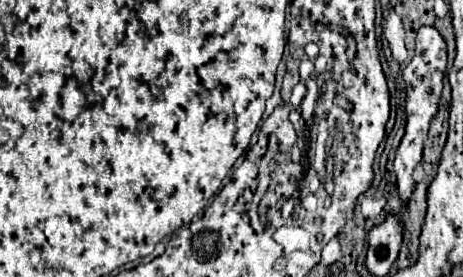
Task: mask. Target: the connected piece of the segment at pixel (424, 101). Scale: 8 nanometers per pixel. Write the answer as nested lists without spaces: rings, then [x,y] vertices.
[[[421,27],[417,31],[415,55],[413,55],[411,63],[403,69],[403,79],[407,85],[407,103],[405,103],[407,127],[405,127],[405,135],[401,139],[401,145],[399,145],[397,157],[395,157],[397,189],[401,199],[404,199],[404,194],[408,194],[408,189],[413,189],[411,173],[421,161],[421,147],[423,147],[423,141],[425,141],[427,131],[429,131],[429,121],[437,113],[437,105],[439,105],[441,89],[443,89],[445,65],[447,65],[447,45],[441,39],[439,31],[435,27]]]

